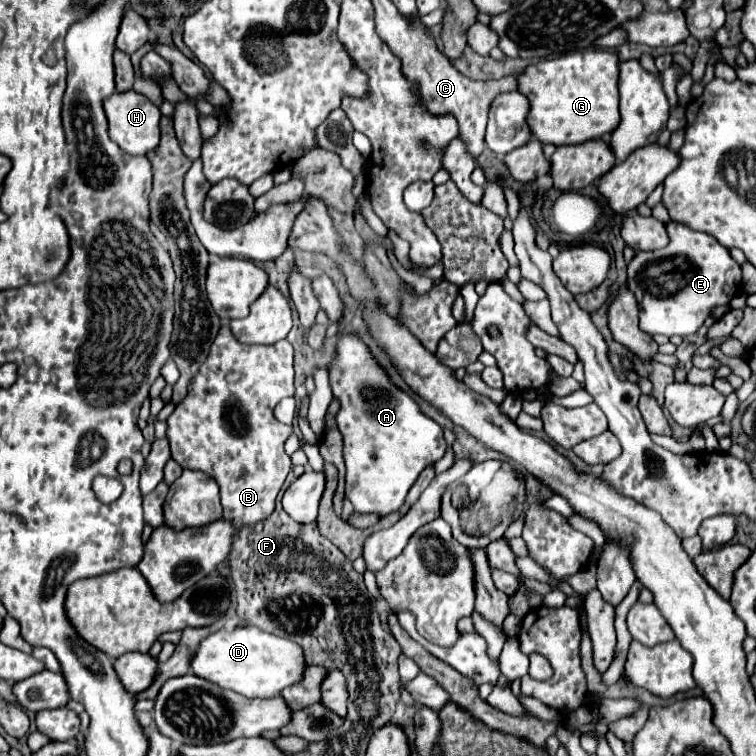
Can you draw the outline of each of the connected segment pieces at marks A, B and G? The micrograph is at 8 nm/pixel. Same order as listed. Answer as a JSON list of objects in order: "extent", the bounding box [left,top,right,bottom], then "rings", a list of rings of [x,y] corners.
[{"extent":[329,334,447,516],"rings":[[[355,334],[339,338],[337,358],[329,368],[329,382],[333,396],[341,402],[337,426],[345,444],[345,494],[355,512],[387,516],[401,508],[421,470],[443,458],[447,450],[443,428],[427,418],[411,396],[391,384],[371,350]]]},{"extent":[167,324,295,528],"rings":[[[223,324],[221,330],[219,330],[219,334],[215,336],[215,340],[213,340],[213,344],[211,344],[211,350],[209,350],[207,360],[205,360],[203,366],[199,368],[197,376],[191,380],[187,396],[177,404],[175,412],[173,412],[173,414],[169,416],[169,420],[167,420],[167,426],[169,426],[169,428],[167,428],[167,438],[169,438],[169,442],[171,442],[171,456],[173,456],[173,460],[175,460],[181,468],[203,470],[203,472],[207,472],[209,476],[213,476],[213,478],[217,480],[217,484],[219,484],[219,488],[221,488],[223,516],[229,518],[237,528],[241,528],[241,526],[245,526],[245,524],[261,522],[261,520],[265,520],[265,518],[271,516],[271,512],[273,512],[273,508],[275,508],[275,498],[277,498],[277,494],[279,494],[279,490],[281,490],[281,486],[283,486],[283,482],[285,482],[285,478],[287,478],[287,474],[289,474],[289,470],[291,470],[291,458],[285,454],[283,444],[285,444],[285,440],[293,434],[293,426],[287,426],[287,424],[279,422],[279,420],[273,416],[273,408],[275,408],[283,398],[293,396],[293,392],[295,392],[295,388],[293,388],[293,346],[291,346],[287,340],[279,340],[279,342],[269,344],[269,346],[243,344],[243,342],[239,342],[239,340],[233,336],[231,328],[229,328],[227,324]]]},{"extent":[519,50,621,144],"rings":[[[577,50],[567,56],[543,59],[533,66],[527,66],[519,76],[519,92],[531,102],[527,122],[531,124],[533,136],[543,144],[581,144],[595,138],[607,138],[621,122],[619,118],[619,58],[611,50]]]}]

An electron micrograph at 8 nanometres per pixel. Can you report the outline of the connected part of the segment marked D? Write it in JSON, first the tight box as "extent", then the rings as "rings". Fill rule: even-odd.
{"extent":[189,626,305,698],"rings":[[[253,626],[235,628],[233,632],[217,630],[209,634],[199,642],[189,664],[195,676],[249,698],[277,696],[283,688],[299,682],[305,670],[303,650],[299,648],[299,644],[279,636],[271,636],[269,632]]]}

